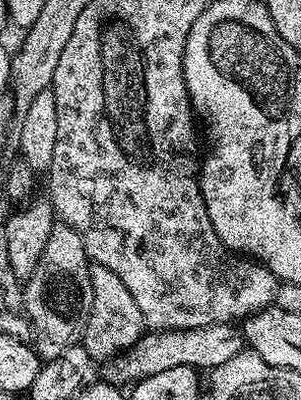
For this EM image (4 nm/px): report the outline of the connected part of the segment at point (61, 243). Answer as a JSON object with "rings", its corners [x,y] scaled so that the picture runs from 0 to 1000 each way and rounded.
{"rings":[[[186,558],[176,578],[163,578],[150,628],[136,628],[136,648],[123,648],[123,668],[76,728],[76,765],[103,800],[116,880],[143,903],[189,898],[216,868],[252,860],[272,845],[289,790],[309,768],[306,660],[262,580],[226,563]]]}

